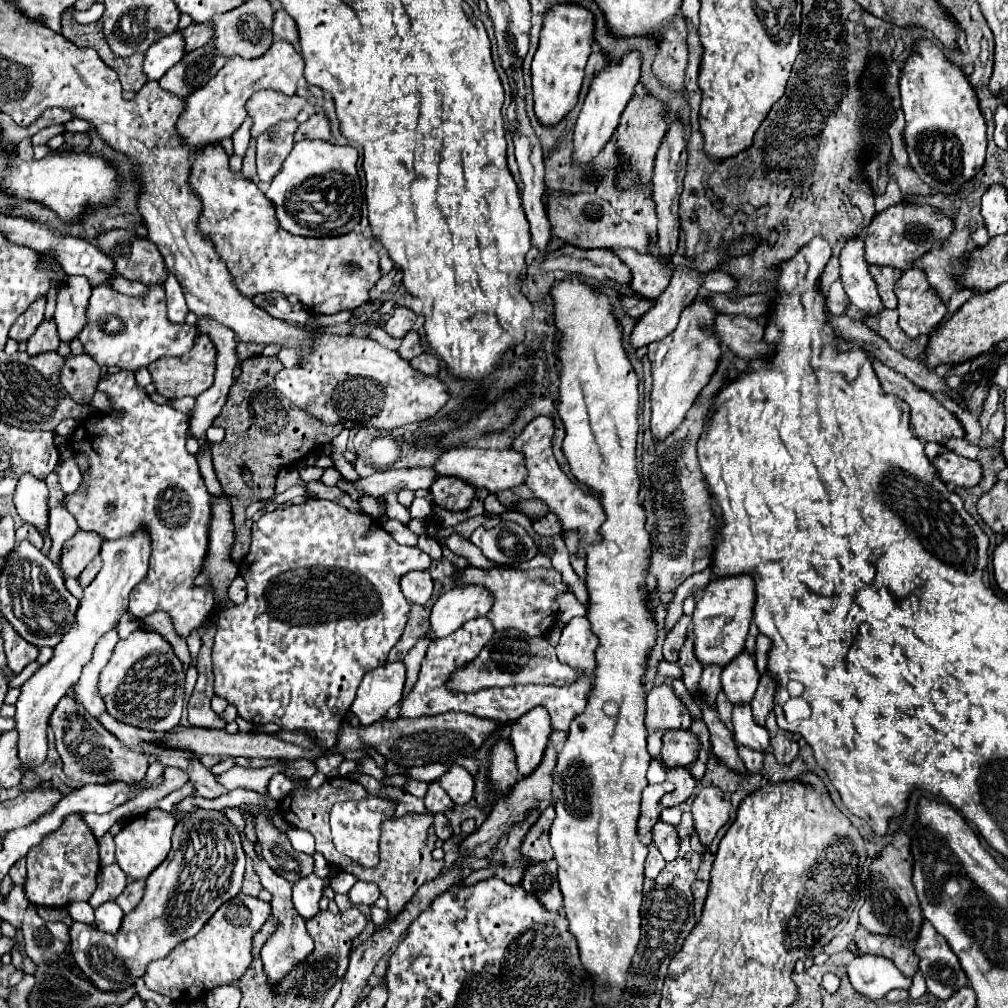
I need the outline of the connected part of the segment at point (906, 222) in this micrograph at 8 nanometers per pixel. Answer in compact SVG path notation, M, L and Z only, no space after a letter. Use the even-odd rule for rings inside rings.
M901 203L885 209L883 213L877 213L873 221L867 227L865 233L865 261L869 265L883 265L893 267L899 271L907 271L913 267L913 261L925 255L933 245L947 239L951 233L953 223L943 213L937 213L929 205L913 205L913 203Z

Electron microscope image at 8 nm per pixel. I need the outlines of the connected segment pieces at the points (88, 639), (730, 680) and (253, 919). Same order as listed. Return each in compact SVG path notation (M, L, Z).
M131 535L127 539L115 539L105 541L101 547L101 559L103 567L97 573L97 577L83 589L83 599L79 601L79 607L75 611L75 623L71 629L63 635L61 643L53 649L53 657L49 663L41 665L33 677L29 677L21 685L21 695L17 701L17 713L15 713L15 731L19 733L19 761L25 771L35 771L43 765L47 757L47 727L49 727L49 715L59 703L59 699L79 681L83 665L87 665L93 657L97 641L115 627L117 619L127 611L129 607L129 593L131 589L141 583L147 575L149 567L149 539L147 535Z
M743 651L743 655L739 655L735 663L729 663L721 673L723 693L733 705L751 703L757 683L759 683L759 673L755 669L755 661L749 657L747 651Z
M239 893L223 903L195 937L179 943L165 959L153 961L143 977L145 985L155 993L171 997L175 1003L189 1005L193 999L201 999L213 987L239 981L253 961L253 935L259 933L269 917L269 903L261 901L259 897Z

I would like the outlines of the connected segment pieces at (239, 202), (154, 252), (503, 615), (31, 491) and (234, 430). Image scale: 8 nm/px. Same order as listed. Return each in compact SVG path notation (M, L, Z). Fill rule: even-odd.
M207 147L203 155L193 157L189 185L201 201L201 215L197 227L203 235L207 235L207 239L211 239L219 259L227 265L227 271L235 279L237 289L245 297L279 291L283 295L299 297L299 301L307 311L323 313L323 315L333 315L345 309L351 311L367 303L369 289L379 279L377 249L381 249L381 243L377 239L365 239L359 233L313 239L313 237L299 237L283 231L283 227L279 227L275 219L275 209L271 207L267 197L259 191L259 187L253 181L243 179L241 175L229 169L229 157L223 147Z
M111 229L99 233L95 245L113 261L119 275L145 285L165 283L167 269L153 241L125 229Z
M457 569L457 583L459 585L481 585L485 587L491 595L493 595L493 607L487 613L487 617L491 619L491 623L495 625L497 631L503 629L517 629L523 631L527 635L537 635L537 637L545 637L549 627L555 625L555 613L557 613L557 603L555 603L555 595L559 591L565 591L567 585L563 583L561 575L557 571L547 571L547 569Z
M23 475L19 479L19 487L13 495L17 513L31 523L39 533L47 533L49 529L49 507L47 507L47 487L45 481L35 479L33 475Z
M255 355L251 359L241 361L241 373L237 381L231 387L229 399L215 417L213 425L225 429L225 439L221 445L211 445L213 453L213 467L217 473L217 479L231 495L231 507L233 523L235 525L235 547L231 551L231 557L235 561L241 561L243 555L249 551L251 533L240 533L239 528L245 525L245 510L259 499L271 497L275 491L275 469L277 467L291 467L301 457L309 455L311 451L331 443L343 427L327 427L315 419L311 419L305 411L299 411L299 407L275 407L275 399L279 395L267 395L275 391L275 373L283 369L281 361L277 357L265 357ZM243 467L253 471L253 489L247 489L243 481Z

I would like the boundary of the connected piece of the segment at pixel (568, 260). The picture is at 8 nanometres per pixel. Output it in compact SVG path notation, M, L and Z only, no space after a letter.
M565 245L561 251L551 253L543 261L543 269L553 271L561 269L567 273L581 273L589 279L603 281L603 279L615 279L619 283L627 283L631 279L627 267L611 253L611 249L577 249L571 245Z

